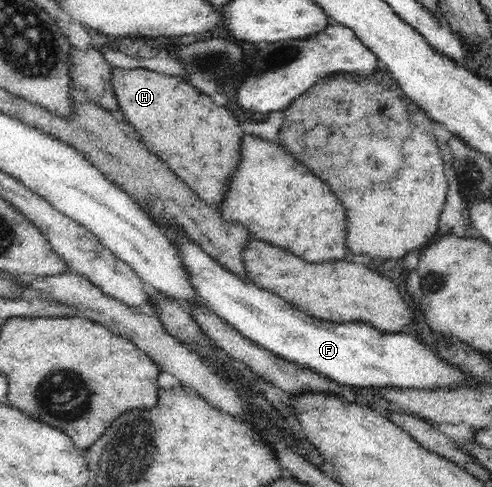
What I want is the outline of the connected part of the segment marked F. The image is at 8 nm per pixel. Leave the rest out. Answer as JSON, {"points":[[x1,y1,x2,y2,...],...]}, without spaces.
{"points":[[179,224,160,225,172,246,180,251,188,282,192,283,198,298,228,325,241,332,258,346,278,354,292,363,308,366,308,369,330,378,340,385,360,388,410,388,414,391,449,391,464,388,464,374,458,368,450,368,440,360,430,347,416,337,403,332,380,332,364,321,332,324,308,316,276,293,258,288,250,279,242,280,234,272,218,264,208,256,199,244,187,238]]}

